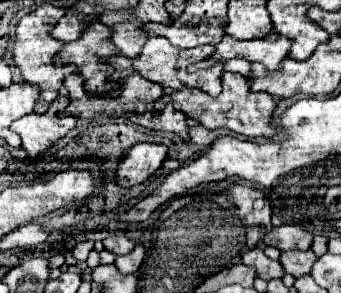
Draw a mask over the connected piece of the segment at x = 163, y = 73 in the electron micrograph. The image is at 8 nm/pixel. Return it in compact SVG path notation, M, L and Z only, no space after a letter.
M150 35L146 39L146 45L142 49L142 53L134 59L130 57L124 57L124 55L112 55L112 57L104 57L104 61L112 67L112 73L110 73L110 79L118 81L122 77L128 77L132 73L138 73L154 83L158 83L166 93L172 93L172 91L180 91L184 87L192 87L192 77L188 77L188 71L186 67L190 63L196 63L200 59L206 59L210 55L210 45L206 47L194 47L194 49L178 49L174 47L168 39L164 37L158 37L158 35Z

